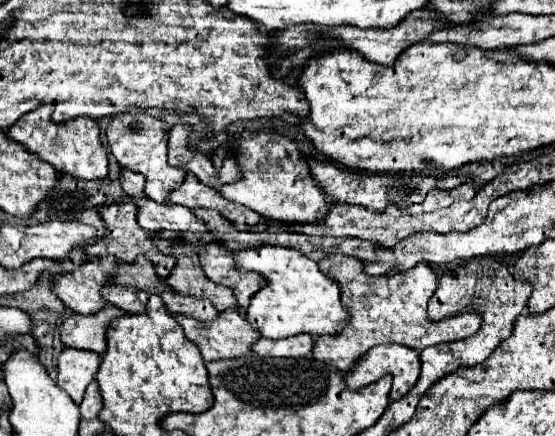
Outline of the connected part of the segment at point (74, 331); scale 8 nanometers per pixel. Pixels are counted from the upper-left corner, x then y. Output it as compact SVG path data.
M110 306L102 308L102 312L80 316L72 314L62 320L60 326L60 340L64 346L70 348L80 348L80 350L92 350L96 354L106 352L106 328L110 320L124 316L126 312Z

